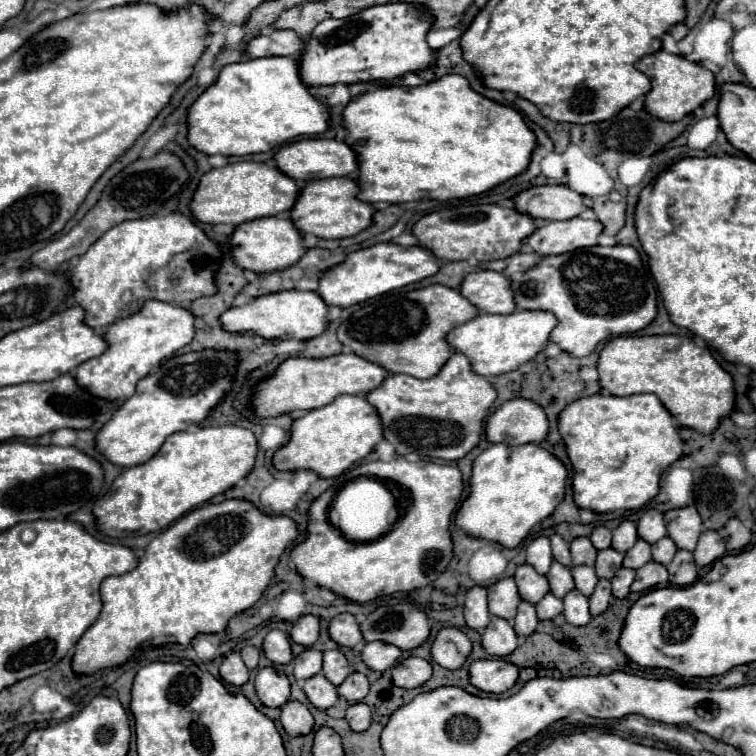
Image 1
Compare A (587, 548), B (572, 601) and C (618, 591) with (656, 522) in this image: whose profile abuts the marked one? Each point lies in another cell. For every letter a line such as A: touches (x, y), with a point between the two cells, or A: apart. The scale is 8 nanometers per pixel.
A: apart
B: apart
C: apart

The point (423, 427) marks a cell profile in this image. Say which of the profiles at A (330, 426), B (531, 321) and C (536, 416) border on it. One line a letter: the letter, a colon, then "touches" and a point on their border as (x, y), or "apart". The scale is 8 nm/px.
A: touches (377, 414)
B: touches (469, 364)
C: touches (483, 423)

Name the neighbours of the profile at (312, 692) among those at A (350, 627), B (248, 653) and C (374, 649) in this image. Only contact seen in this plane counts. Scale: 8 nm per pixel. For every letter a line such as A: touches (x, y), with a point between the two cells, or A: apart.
A: apart
B: apart
C: apart

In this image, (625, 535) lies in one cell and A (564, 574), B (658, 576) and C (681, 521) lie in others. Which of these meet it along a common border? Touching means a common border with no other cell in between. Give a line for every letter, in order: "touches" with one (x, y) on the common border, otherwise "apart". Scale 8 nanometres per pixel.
A: apart
B: apart
C: apart

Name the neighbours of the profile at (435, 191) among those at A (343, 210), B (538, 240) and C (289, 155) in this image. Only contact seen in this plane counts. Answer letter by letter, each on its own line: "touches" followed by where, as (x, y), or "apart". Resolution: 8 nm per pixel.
A: touches (358, 198)
B: apart
C: touches (354, 153)

